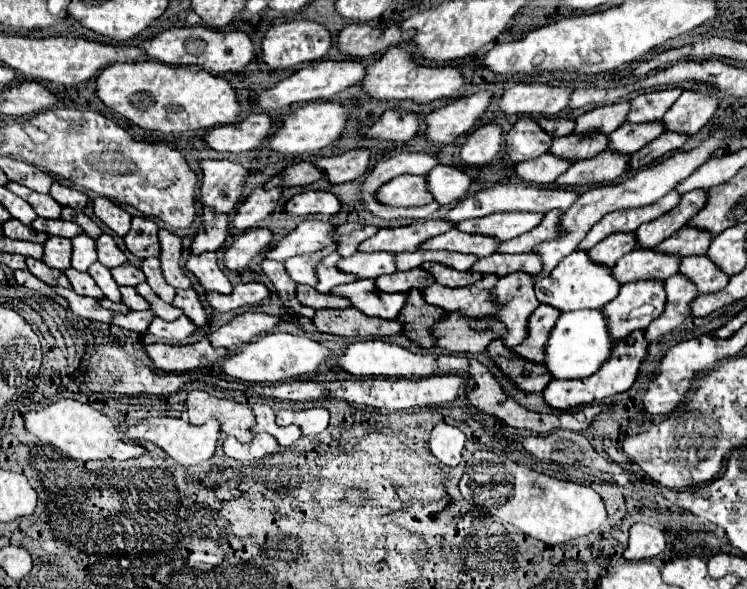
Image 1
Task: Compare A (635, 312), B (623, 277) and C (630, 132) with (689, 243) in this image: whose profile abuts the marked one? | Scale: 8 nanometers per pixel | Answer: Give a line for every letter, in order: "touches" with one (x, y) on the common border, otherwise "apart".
A: apart
B: touches (668, 253)
C: apart

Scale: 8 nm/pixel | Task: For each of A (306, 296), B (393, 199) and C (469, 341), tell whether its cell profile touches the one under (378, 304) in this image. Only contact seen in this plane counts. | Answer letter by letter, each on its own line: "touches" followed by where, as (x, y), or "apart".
A: touches (342, 297)
B: apart
C: apart

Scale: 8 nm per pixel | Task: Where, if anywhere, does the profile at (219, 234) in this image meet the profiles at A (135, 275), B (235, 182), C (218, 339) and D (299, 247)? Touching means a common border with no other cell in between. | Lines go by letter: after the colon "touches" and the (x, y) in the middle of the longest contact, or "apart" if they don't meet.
A: apart
B: touches (215, 211)
C: apart
D: apart

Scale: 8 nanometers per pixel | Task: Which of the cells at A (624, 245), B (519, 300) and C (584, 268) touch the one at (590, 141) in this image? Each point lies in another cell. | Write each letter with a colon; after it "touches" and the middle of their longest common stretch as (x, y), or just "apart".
A: apart
B: apart
C: apart

